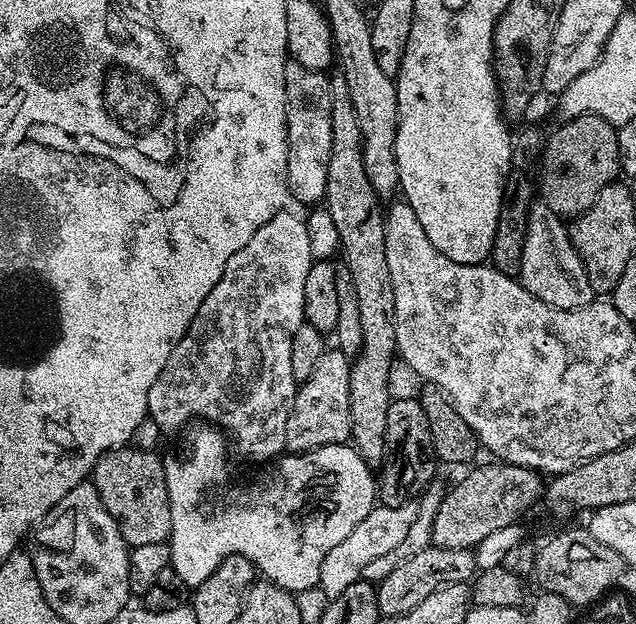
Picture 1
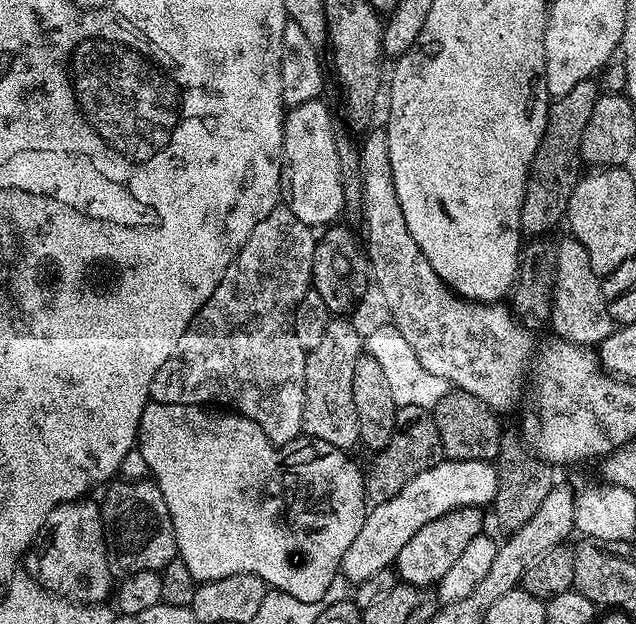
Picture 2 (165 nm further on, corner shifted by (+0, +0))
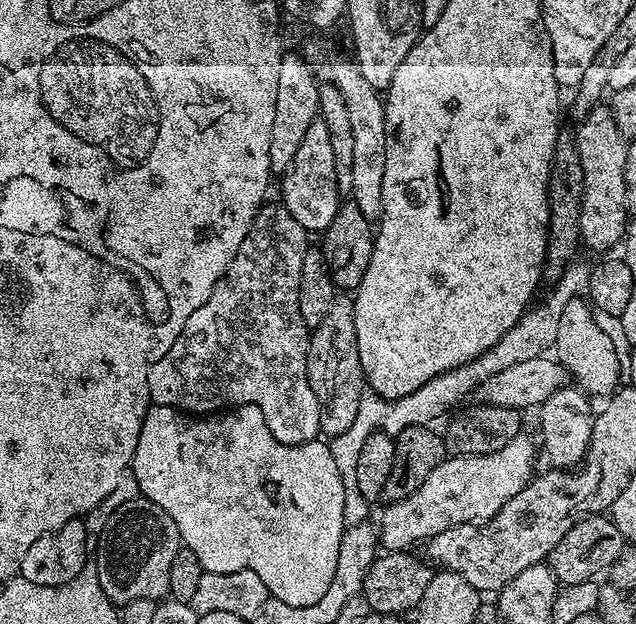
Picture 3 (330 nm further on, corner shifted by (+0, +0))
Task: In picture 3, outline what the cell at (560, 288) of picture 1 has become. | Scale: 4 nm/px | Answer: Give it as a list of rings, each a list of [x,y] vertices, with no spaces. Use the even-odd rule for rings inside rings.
[[[575,298],[564,310],[558,320],[558,330],[554,345],[555,359],[568,371],[575,387],[589,397],[607,398],[617,391],[619,378],[618,355],[610,339],[599,329],[595,321],[596,312],[584,298]]]

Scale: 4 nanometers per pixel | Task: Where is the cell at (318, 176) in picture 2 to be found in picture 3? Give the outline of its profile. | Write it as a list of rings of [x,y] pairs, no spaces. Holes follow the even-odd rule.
[[[317,118],[310,122],[302,143],[298,145],[298,154],[294,154],[294,162],[283,173],[284,197],[282,203],[286,210],[309,234],[327,232],[330,222],[334,222],[334,214],[338,214],[342,203],[340,191],[336,188],[334,178],[334,149],[330,143],[330,133],[326,130],[326,122]]]

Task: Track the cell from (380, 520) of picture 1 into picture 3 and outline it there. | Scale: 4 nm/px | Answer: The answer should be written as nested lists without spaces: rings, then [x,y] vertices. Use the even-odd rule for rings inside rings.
[[[521,434],[506,442],[506,446],[502,446],[502,450],[494,454],[448,456],[441,464],[434,466],[430,478],[426,478],[426,482],[422,482],[422,486],[418,486],[414,494],[385,507],[385,512],[381,514],[380,520],[378,519],[379,543],[389,552],[402,552],[411,549],[413,547],[411,544],[419,545],[434,534],[442,534],[442,530],[450,530],[459,524],[483,522],[498,514],[498,510],[502,510],[502,506],[506,506],[506,502],[510,502],[510,498],[518,494],[518,490],[522,490],[532,481],[534,475],[532,463],[536,460],[536,452],[538,456],[538,448],[534,440],[533,444],[527,434]]]

